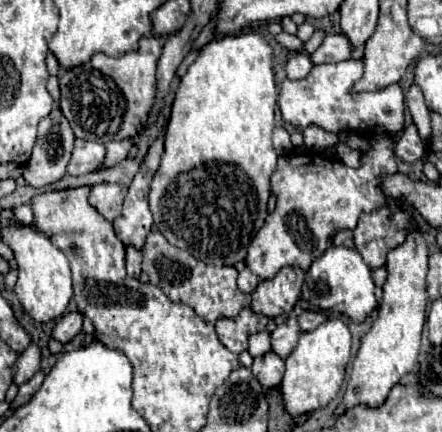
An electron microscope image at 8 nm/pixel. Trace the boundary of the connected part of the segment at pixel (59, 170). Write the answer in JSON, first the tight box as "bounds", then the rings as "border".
{"bounds":[23,76,75,186],"border":[[[49,76],[47,90],[53,96],[53,112],[45,120],[41,120],[39,134],[37,134],[37,144],[33,148],[33,154],[31,154],[29,162],[23,168],[23,178],[31,186],[45,186],[45,184],[61,180],[67,174],[67,164],[69,164],[69,156],[73,152],[73,142],[75,142],[75,134],[73,134],[73,130],[69,126],[69,120],[65,120],[65,116],[63,116],[63,112],[59,108],[57,76]]]}

